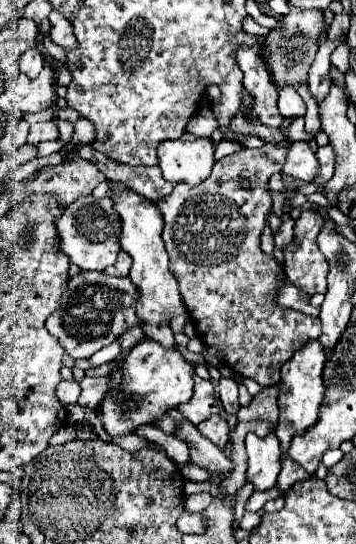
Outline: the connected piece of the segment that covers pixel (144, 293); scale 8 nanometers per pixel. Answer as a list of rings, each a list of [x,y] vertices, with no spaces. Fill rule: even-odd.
[[[108,180],[108,186],[114,194],[114,210],[118,212],[120,220],[122,220],[122,232],[120,232],[122,250],[128,252],[134,260],[130,278],[132,278],[132,282],[136,282],[136,288],[140,290],[140,302],[136,304],[136,314],[140,314],[140,318],[142,318],[142,330],[146,332],[148,338],[162,342],[164,346],[172,346],[174,342],[172,342],[170,320],[176,314],[186,314],[186,310],[184,310],[184,302],[180,298],[178,282],[172,276],[172,272],[168,270],[168,252],[162,242],[162,228],[164,228],[162,212],[158,210],[158,206],[154,202],[148,202],[148,200],[140,202],[140,194],[136,194],[122,182]]]

